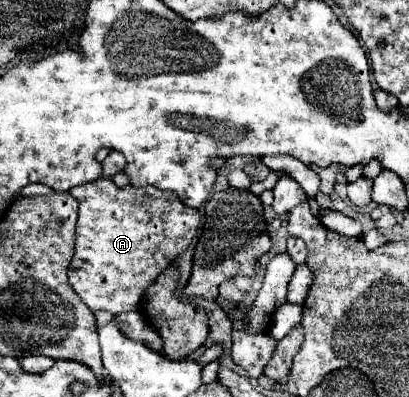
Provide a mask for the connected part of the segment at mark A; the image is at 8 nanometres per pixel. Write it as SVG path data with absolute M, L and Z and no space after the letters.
M99 177L91 183L73 187L69 193L79 201L77 241L69 267L69 283L93 313L109 311L111 315L117 315L121 311L137 309L147 287L155 283L155 279L189 247L201 221L201 213L197 209L183 205L175 193L161 191L157 187L117 187L113 181Z

